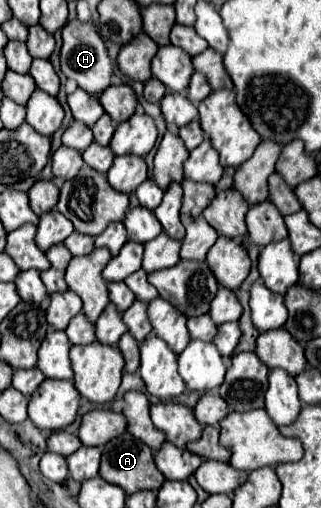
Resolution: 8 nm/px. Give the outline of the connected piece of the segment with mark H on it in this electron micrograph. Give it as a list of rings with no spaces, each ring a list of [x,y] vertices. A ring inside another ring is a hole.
[[[73,19],[63,27],[63,47],[61,47],[61,71],[65,77],[75,79],[77,85],[89,95],[101,95],[111,85],[113,63],[109,59],[105,41],[99,37],[93,21]]]

